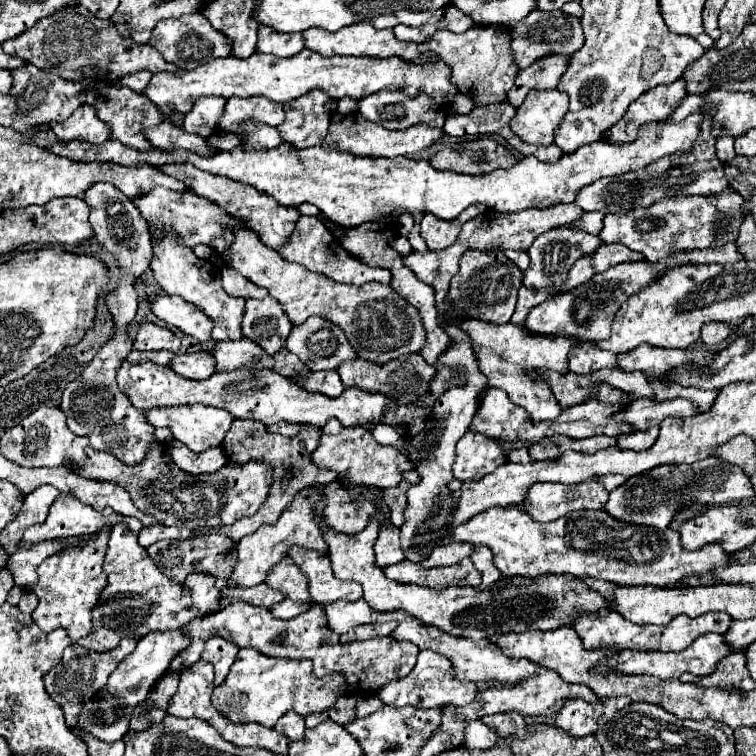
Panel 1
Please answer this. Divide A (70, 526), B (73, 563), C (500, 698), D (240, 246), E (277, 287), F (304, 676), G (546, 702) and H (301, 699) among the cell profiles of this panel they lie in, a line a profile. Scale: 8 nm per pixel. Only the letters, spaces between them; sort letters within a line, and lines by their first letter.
A
B
C G
D E
F H

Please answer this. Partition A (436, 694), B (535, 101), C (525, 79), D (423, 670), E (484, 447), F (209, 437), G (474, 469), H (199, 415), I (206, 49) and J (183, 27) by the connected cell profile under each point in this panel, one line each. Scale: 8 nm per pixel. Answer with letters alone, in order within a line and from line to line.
A D
B
C
E G
F H
I J

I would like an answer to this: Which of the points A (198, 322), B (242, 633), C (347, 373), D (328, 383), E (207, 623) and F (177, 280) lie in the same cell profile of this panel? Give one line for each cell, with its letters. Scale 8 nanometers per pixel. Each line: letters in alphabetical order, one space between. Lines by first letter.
A
B E
C
D
F

